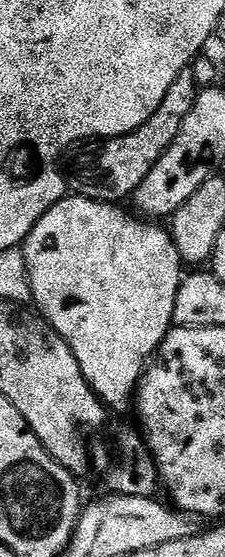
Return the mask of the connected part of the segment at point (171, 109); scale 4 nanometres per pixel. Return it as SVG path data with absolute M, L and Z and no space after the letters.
M189 69L182 71L177 77L177 81L173 81L173 85L169 85L169 93L165 93L165 101L161 101L161 105L157 105L153 117L149 117L149 121L145 121L145 125L141 125L136 131L130 131L124 135L114 135L112 139L96 142L83 149L88 149L88 151L81 152L71 167L70 190L74 194L83 195L87 199L96 199L102 203L118 204L123 201L119 199L125 198L126 195L127 198L134 196L135 190L139 188L141 181L145 181L145 177L149 177L153 165L157 165L157 161L163 156L165 149L169 149L169 145L173 145L173 137L177 137L177 133L181 133L181 125L185 121L185 117L189 117L189 112L193 109L200 90L193 73Z

